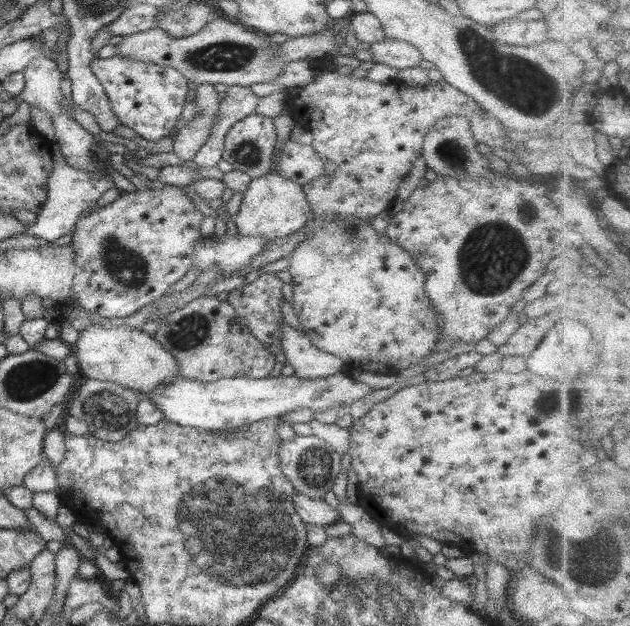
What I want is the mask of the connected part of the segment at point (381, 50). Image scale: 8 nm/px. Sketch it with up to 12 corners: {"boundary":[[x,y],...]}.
{"boundary":[[391,37],[371,44],[374,62],[398,70],[423,60],[415,46]]}

